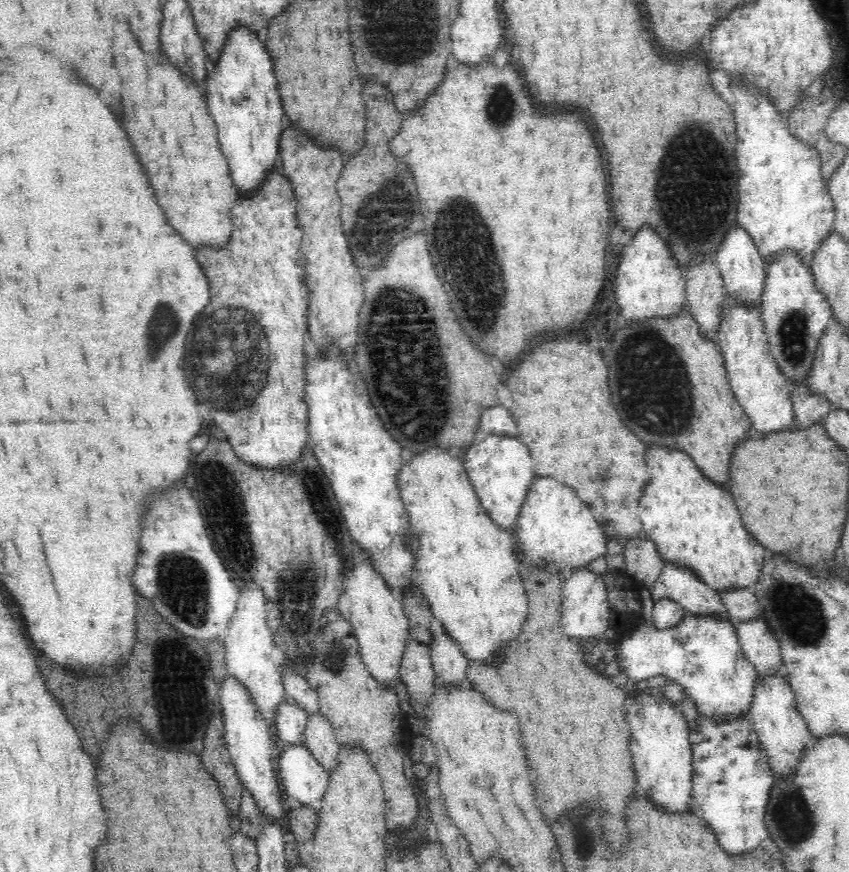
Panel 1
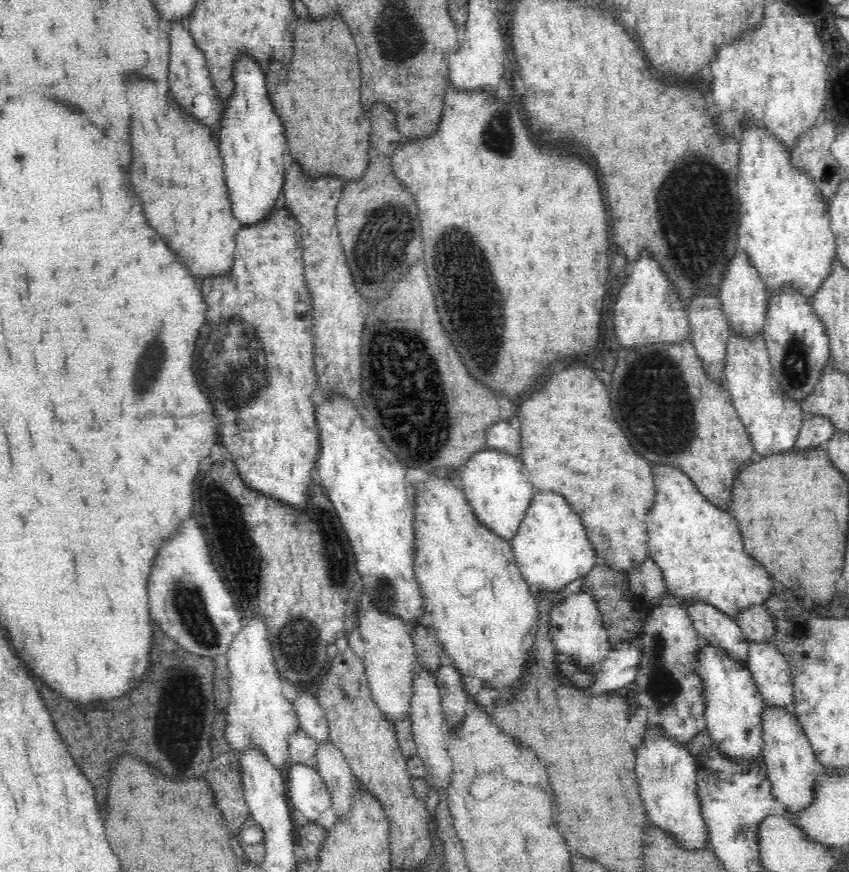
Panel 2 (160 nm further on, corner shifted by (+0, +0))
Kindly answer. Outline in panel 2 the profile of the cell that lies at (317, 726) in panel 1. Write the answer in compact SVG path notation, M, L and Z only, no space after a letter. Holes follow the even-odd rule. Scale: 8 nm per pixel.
M331 740L317 743L316 754L314 754L313 759L314 767L330 791L331 808L335 817L338 818L347 813L351 803L351 792L354 788L351 768L342 755L342 751Z

